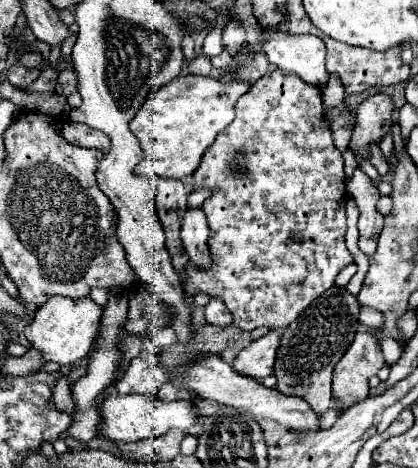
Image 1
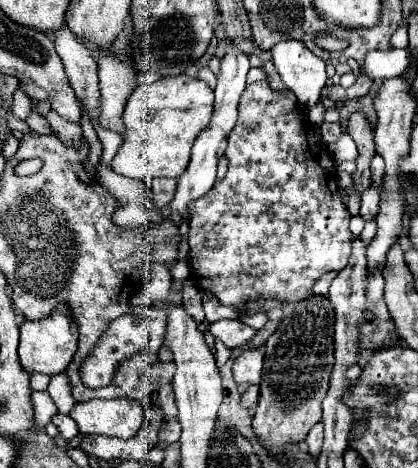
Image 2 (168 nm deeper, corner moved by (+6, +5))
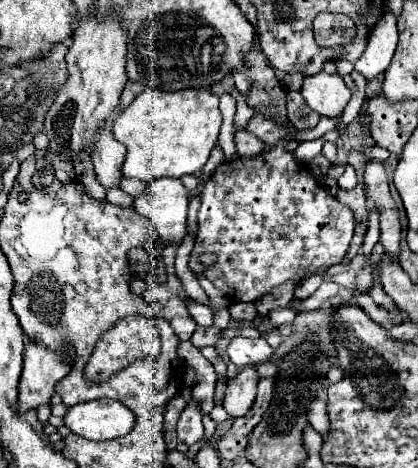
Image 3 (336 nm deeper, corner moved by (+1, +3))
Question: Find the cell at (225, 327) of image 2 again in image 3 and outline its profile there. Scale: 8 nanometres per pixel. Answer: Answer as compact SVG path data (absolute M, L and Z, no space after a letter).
M237 336L231 340L227 354L237 368L247 368L255 364L273 362L273 348L267 344L265 338L243 338Z

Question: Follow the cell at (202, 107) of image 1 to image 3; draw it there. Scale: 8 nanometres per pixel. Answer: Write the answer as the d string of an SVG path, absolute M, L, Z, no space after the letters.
M143 90L113 122L113 136L127 150L123 176L145 184L165 176L199 176L197 172L201 172L209 152L217 144L221 122L219 98L209 90Z

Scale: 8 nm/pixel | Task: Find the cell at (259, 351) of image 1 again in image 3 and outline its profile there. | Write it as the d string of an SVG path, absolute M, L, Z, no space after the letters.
M251 366L243 368L233 380L227 382L223 408L227 410L227 414L231 418L239 418L239 416L247 414L247 410L255 402L257 384L259 384L259 374Z

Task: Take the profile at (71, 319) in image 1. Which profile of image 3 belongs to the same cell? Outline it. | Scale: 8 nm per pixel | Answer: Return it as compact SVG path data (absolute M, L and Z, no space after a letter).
M27 342L25 346L25 362L19 378L19 398L17 412L25 414L29 410L37 410L43 404L51 404L51 396L55 392L55 384L59 378L67 376L67 362L59 352L53 352L41 344Z

